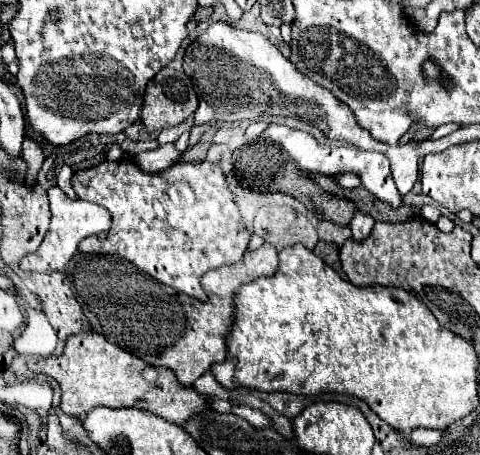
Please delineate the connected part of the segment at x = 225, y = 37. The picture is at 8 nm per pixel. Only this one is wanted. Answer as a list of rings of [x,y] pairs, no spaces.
[[[215,22],[209,30],[199,36],[185,52],[183,62],[185,74],[191,78],[199,108],[195,112],[195,124],[225,120],[247,120],[263,116],[293,116],[317,126],[329,140],[343,140],[361,150],[375,150],[389,158],[391,176],[401,194],[407,194],[419,176],[419,160],[433,152],[443,152],[445,148],[457,144],[453,134],[441,140],[411,140],[407,144],[383,144],[373,140],[357,120],[351,116],[349,106],[337,100],[327,88],[319,86],[311,78],[303,76],[263,34],[237,30],[225,22]]]

